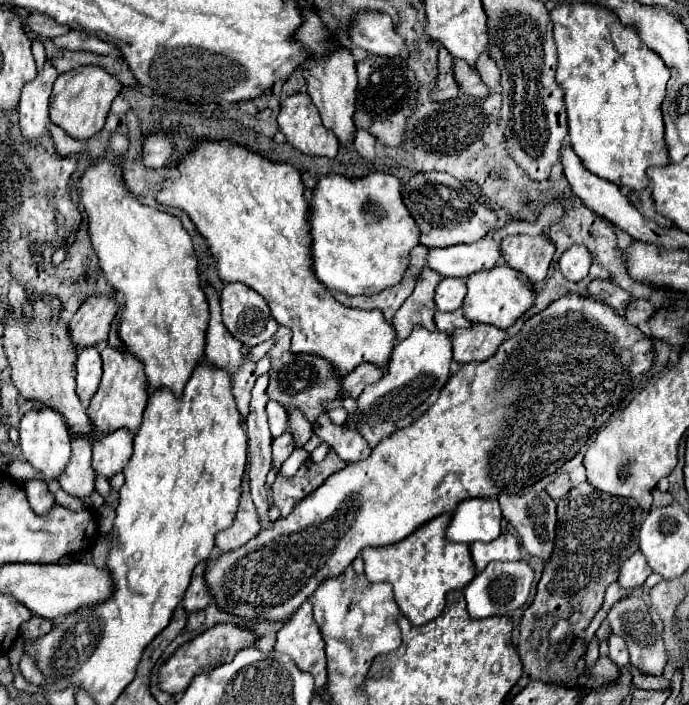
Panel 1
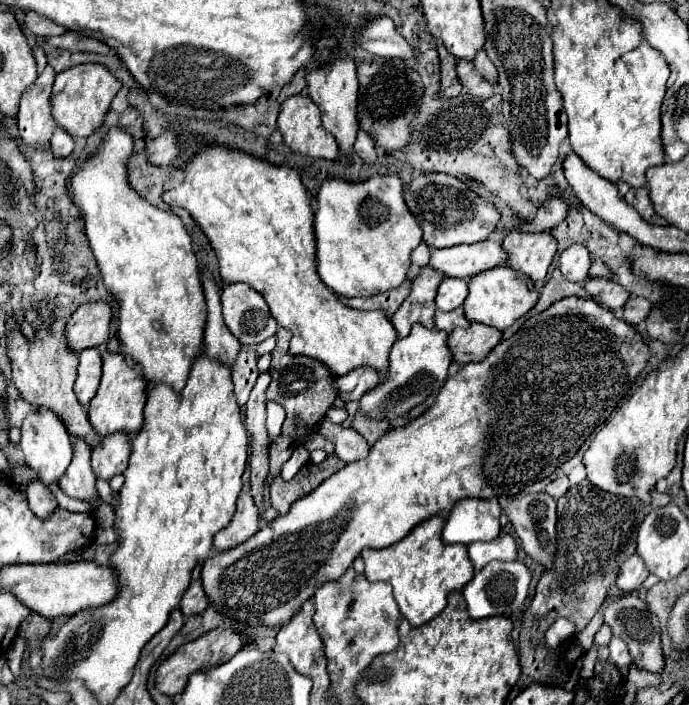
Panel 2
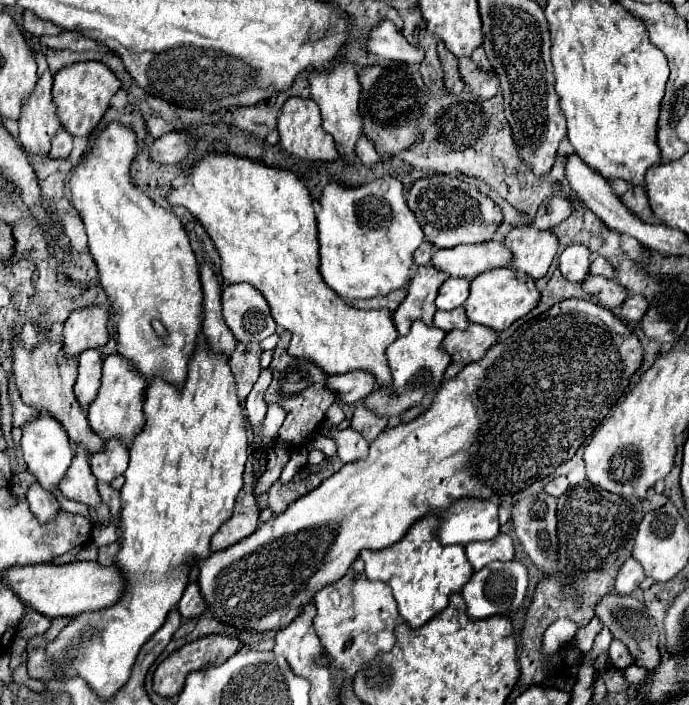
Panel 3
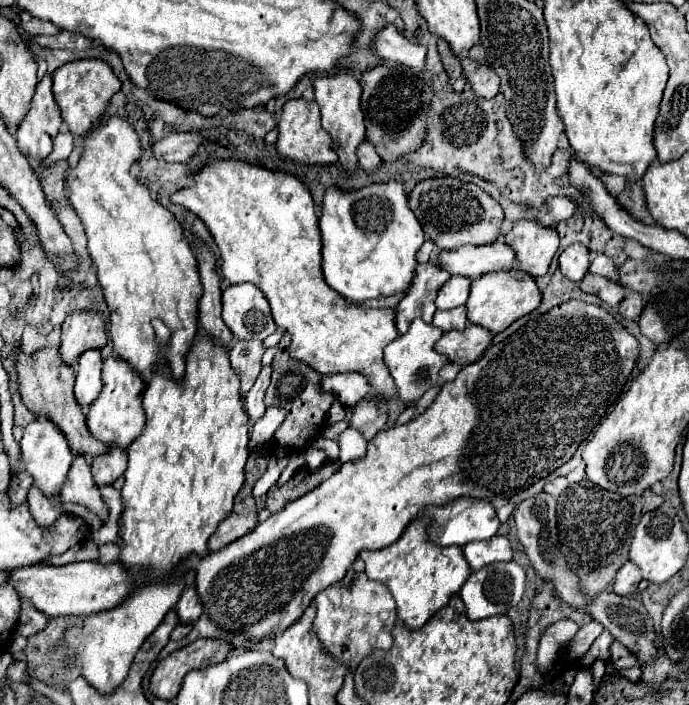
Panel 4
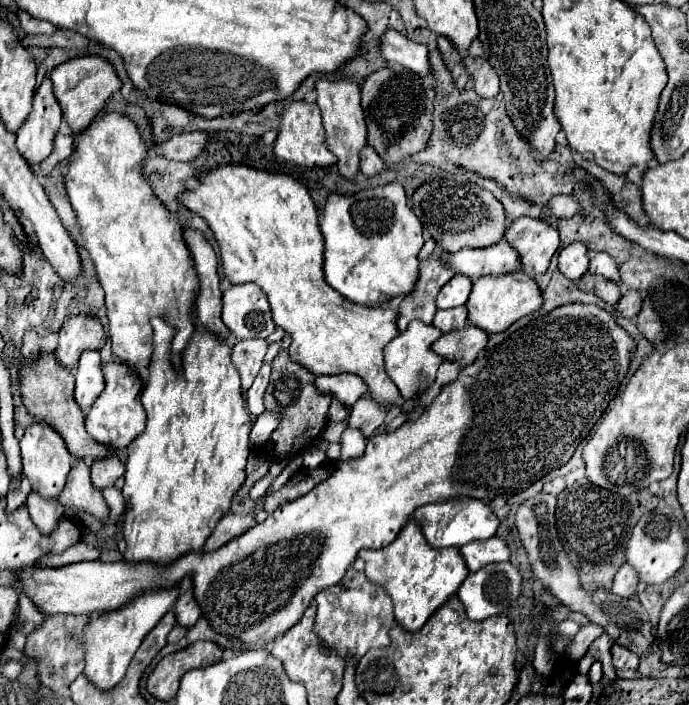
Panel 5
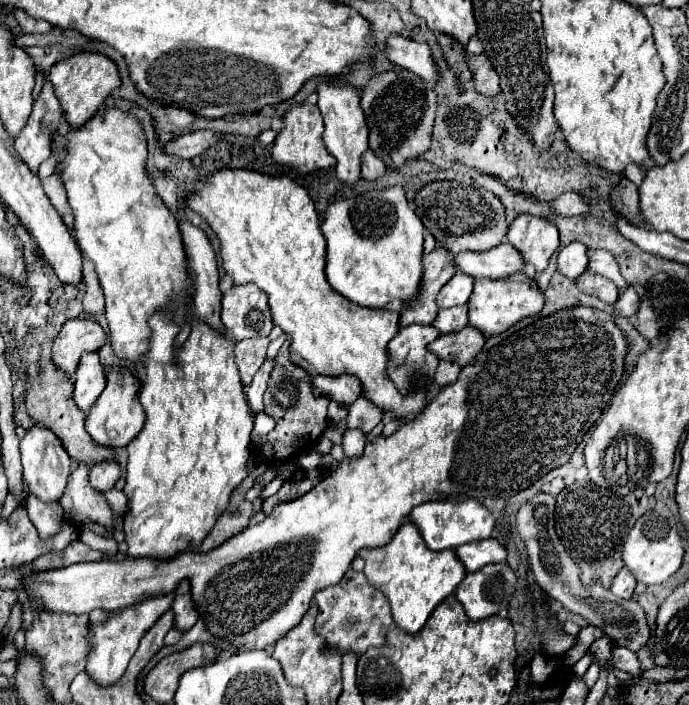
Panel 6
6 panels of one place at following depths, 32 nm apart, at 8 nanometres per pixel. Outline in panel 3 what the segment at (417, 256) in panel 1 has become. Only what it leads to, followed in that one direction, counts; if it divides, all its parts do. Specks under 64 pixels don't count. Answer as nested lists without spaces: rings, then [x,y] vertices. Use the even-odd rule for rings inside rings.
[[[422,242],[418,246],[418,250],[414,252],[414,264],[418,264],[418,266],[420,264],[428,264],[430,258],[432,258],[432,246],[428,242]]]

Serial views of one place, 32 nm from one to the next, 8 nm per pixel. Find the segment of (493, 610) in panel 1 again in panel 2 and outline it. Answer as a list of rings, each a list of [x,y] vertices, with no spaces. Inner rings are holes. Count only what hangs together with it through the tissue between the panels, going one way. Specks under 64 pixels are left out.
[[[490,562],[484,570],[476,572],[476,576],[464,586],[462,594],[468,604],[470,618],[490,618],[490,616],[510,616],[514,610],[518,610],[526,596],[530,586],[532,574],[526,568],[524,562]]]

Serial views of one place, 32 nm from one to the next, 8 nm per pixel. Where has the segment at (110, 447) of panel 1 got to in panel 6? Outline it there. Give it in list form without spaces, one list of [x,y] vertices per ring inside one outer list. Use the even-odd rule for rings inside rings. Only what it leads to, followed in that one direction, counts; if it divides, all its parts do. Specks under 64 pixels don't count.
[[[108,460],[108,464],[94,464],[90,470],[90,486],[98,492],[106,492],[108,488],[114,488],[120,472],[122,468],[116,460]]]

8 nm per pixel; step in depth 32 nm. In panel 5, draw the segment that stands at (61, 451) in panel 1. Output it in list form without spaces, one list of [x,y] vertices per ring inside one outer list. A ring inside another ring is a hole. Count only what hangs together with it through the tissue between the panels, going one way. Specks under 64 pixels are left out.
[[[32,422],[26,428],[24,438],[20,440],[20,448],[22,448],[24,474],[32,482],[32,490],[36,490],[42,498],[58,498],[66,484],[66,476],[74,464],[74,458],[68,452],[62,436],[54,428],[48,428],[48,424],[44,422]]]

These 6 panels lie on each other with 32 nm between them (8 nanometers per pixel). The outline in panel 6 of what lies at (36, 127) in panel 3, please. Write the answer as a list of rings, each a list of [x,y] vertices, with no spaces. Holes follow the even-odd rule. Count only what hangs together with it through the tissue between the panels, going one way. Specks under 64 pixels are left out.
[[[44,80],[40,96],[34,100],[34,110],[16,138],[16,152],[24,164],[36,174],[38,166],[52,154],[52,134],[60,126],[62,108],[54,96],[52,82]]]

